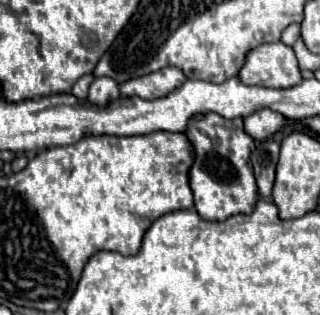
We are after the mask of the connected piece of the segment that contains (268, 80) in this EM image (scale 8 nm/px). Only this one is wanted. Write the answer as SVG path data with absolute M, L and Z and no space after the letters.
M266 43L248 53L248 61L238 77L246 85L262 85L272 89L294 87L302 81L296 55L292 47L278 43Z

